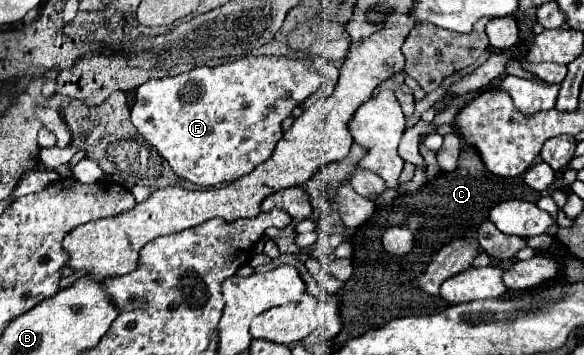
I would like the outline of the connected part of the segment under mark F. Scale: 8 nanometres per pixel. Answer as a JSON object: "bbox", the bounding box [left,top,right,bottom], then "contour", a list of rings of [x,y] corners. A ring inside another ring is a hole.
{"bbox":[131,55,323,187],"contour":[[[265,55],[243,57],[217,67],[199,67],[177,77],[149,79],[137,89],[131,121],[137,131],[157,147],[179,177],[201,187],[213,187],[231,183],[267,161],[283,135],[281,123],[321,85],[323,77],[309,59]]]}

